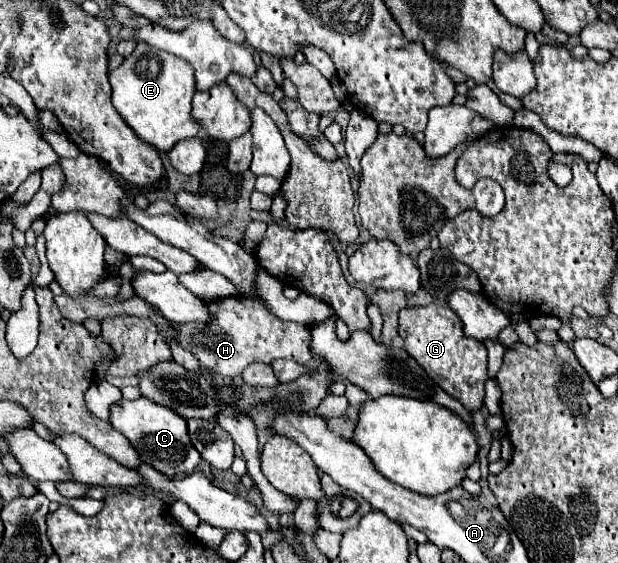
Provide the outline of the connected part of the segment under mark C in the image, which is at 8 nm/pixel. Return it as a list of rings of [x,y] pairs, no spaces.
[[[145,397],[133,401],[121,399],[113,403],[109,413],[109,423],[129,439],[129,443],[145,463],[159,469],[161,473],[167,473],[169,477],[189,475],[201,461],[199,453],[193,449],[189,441],[187,421],[183,421],[177,413],[171,413],[171,409],[163,409],[161,405],[155,405]]]

